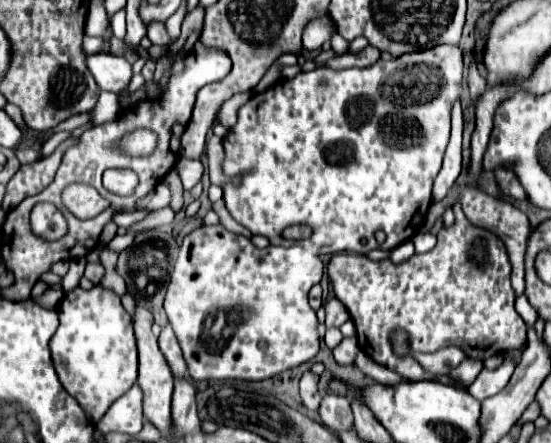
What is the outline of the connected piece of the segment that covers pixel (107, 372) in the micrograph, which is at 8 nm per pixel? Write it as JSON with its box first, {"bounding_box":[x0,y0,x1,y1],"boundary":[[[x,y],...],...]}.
{"bounding_box":[50,286,138,424],"boundary":[[[102,286],[90,290],[72,288],[64,292],[58,314],[60,326],[50,340],[58,378],[66,392],[78,400],[86,416],[96,424],[110,404],[136,382],[138,354],[132,318],[120,304],[120,296]]]}

